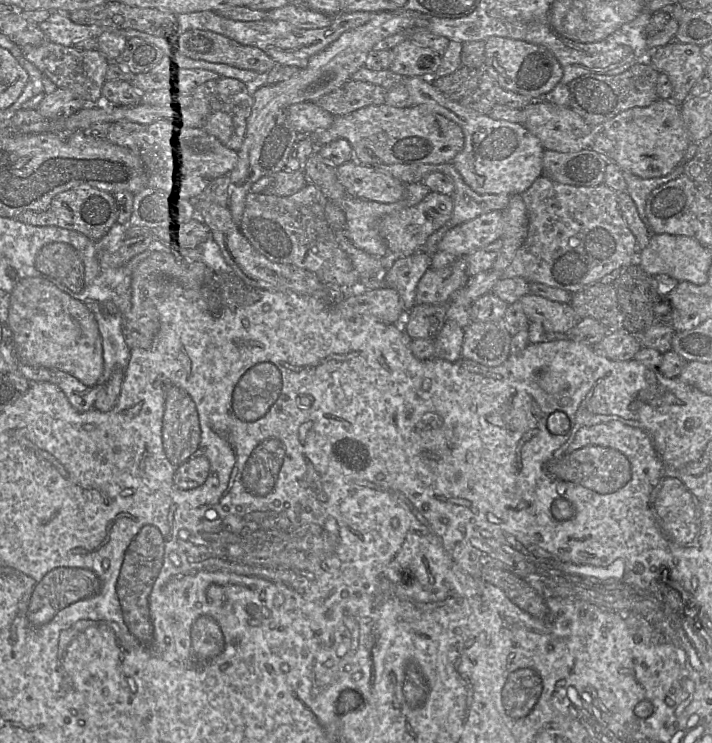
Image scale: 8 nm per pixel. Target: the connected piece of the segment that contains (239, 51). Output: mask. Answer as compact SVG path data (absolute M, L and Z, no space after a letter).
M170 29L169 46L182 55L212 63L227 64L236 68L252 70L258 74L270 71L275 61L257 47L242 45L224 35L200 29L184 29L173 33Z

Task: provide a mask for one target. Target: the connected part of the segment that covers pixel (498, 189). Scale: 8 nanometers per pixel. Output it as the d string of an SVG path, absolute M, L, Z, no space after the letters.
M401 77L399 84L403 84L408 91L411 105L422 106L460 126L464 136L464 144L462 150L452 159L451 163L464 182L476 193L521 195L536 178L542 175L542 155L545 149L538 138L530 133L524 125L505 120L495 120L488 115L466 109L458 101L452 101L445 97L432 85L428 78Z

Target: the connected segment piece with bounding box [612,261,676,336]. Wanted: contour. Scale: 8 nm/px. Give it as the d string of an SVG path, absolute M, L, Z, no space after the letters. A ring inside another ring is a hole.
M635 261L626 266L624 271L612 281L620 309L623 314L622 328L630 334L641 336L654 325L669 326L673 321L673 313L676 311L672 302L657 292L654 276L647 274ZM658 301L662 301L658 305Z

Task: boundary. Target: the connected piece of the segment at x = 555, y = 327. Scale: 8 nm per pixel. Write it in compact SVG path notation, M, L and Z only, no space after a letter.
M526 294L518 300L529 321L542 324L555 335L564 335L581 319L569 303L551 301L541 296Z

